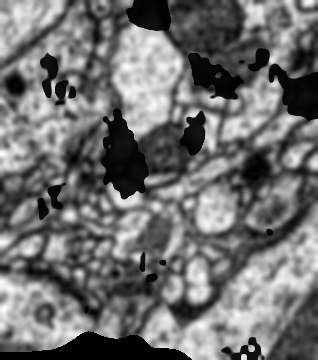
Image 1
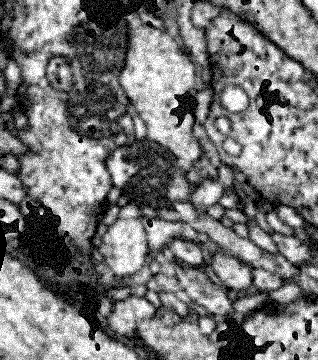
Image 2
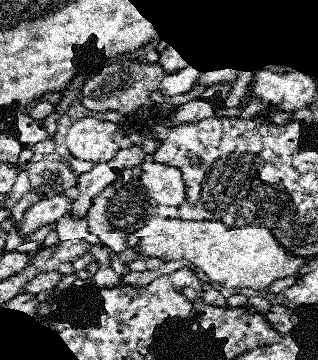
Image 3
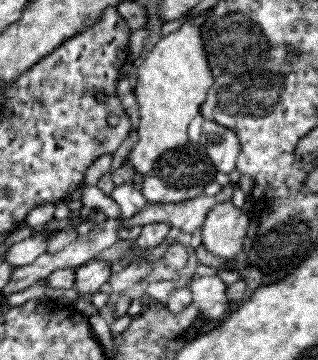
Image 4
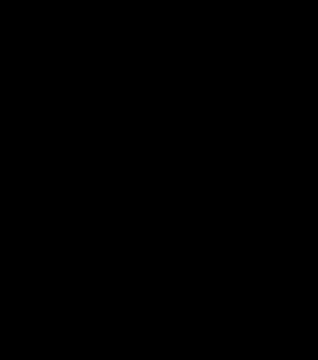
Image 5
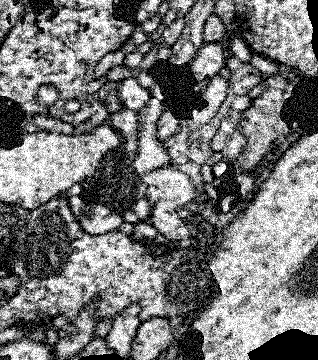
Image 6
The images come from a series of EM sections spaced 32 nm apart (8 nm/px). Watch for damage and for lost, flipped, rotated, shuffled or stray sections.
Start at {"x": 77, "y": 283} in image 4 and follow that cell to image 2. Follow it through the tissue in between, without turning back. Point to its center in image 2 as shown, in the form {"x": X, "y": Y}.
{"x": 236, "y": 276}

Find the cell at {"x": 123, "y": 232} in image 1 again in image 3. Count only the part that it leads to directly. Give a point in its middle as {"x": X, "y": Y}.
{"x": 49, "y": 210}

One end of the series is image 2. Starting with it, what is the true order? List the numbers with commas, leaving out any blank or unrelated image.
2, 6, 4, 3, 1

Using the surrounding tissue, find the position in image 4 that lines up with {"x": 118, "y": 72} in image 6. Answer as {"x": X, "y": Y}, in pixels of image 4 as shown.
{"x": 106, "y": 182}

